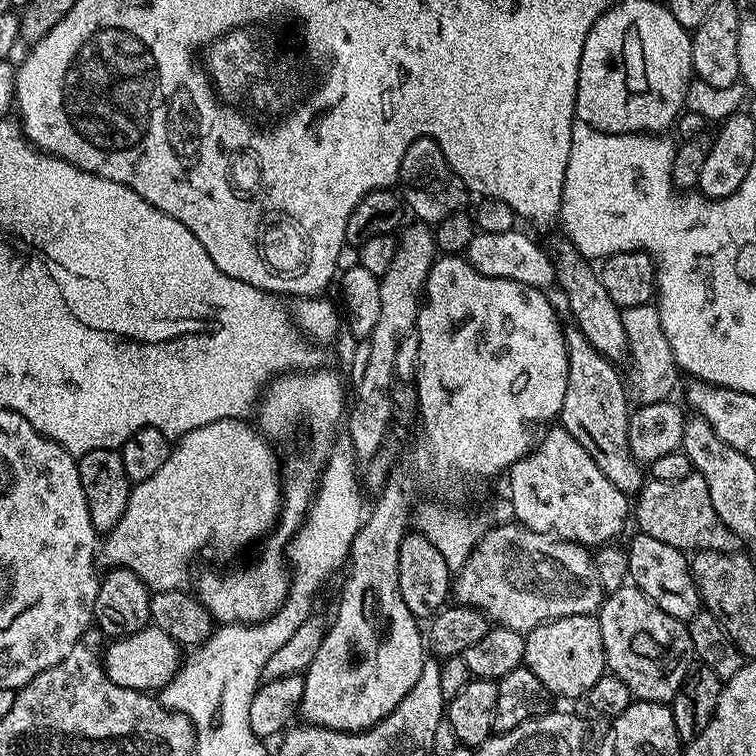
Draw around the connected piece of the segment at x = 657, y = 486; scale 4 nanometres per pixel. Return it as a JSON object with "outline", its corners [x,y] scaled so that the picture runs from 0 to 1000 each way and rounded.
{"outline":[[[913,628],[902,632],[902,638],[870,638],[858,634],[847,647],[839,661],[839,693],[848,705],[860,712],[870,712],[870,717],[881,717],[881,722],[892,722],[901,728],[944,728],[946,730],[975,729],[976,716],[960,694],[950,685],[944,669],[939,664],[939,648],[927,630]]]}

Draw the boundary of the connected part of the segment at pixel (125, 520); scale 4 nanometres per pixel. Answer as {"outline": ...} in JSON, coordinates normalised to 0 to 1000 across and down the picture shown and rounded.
{"outline":[[[321,554],[316,556],[290,556],[288,558],[278,558],[278,563],[262,563],[262,569],[251,569],[246,575],[237,578],[226,589],[220,611],[214,611],[214,616],[205,627],[198,627],[198,632],[187,635],[173,642],[169,663],[167,664],[167,675],[161,680],[161,685],[156,685],[156,696],[151,696],[148,702],[142,705],[139,717],[135,720],[135,735],[144,742],[144,747],[155,751],[165,751],[177,759],[183,759],[183,765],[188,765],[188,770],[196,774],[197,779],[213,783],[214,780],[234,782],[249,767],[249,750],[254,746],[254,739],[263,730],[270,730],[276,725],[286,735],[307,735],[311,730],[321,728],[327,720],[337,721],[345,712],[353,710],[356,705],[364,700],[365,690],[370,685],[370,669],[373,665],[373,614],[365,608],[366,594],[361,591],[353,577],[348,571],[333,566]]]}

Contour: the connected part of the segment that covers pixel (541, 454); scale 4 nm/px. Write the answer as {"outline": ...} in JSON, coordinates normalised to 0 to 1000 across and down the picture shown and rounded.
{"outline":[[[730,565],[724,567],[726,571],[716,582],[713,578],[704,597],[677,615],[671,626],[672,649],[669,651],[679,664],[680,684],[701,701],[734,706],[739,713],[754,714],[759,720],[771,720],[779,728],[808,721],[813,716],[810,713],[824,701],[825,692],[829,688],[832,692],[832,657],[823,648],[817,648],[812,638],[802,632],[802,627],[796,627],[791,611],[786,611],[786,606],[765,585],[765,579],[755,577],[747,566]]]}

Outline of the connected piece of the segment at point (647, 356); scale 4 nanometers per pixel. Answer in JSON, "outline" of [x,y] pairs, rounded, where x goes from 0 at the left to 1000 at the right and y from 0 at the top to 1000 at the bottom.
{"outline":[[[866,401],[849,405],[833,405],[823,411],[823,431],[828,431],[828,447],[831,448],[831,471],[836,476],[836,508],[833,503],[833,519],[843,524],[847,534],[864,534],[885,528],[894,513],[894,492],[897,483],[892,474],[892,463],[886,463],[886,452],[881,452],[881,437],[876,437],[876,421],[873,409]]]}

